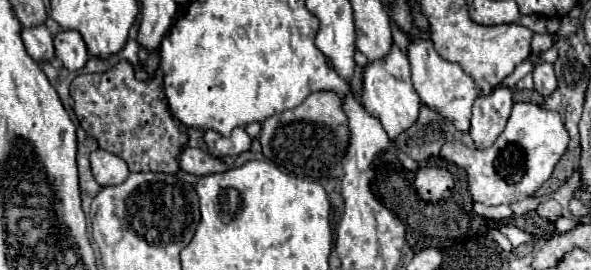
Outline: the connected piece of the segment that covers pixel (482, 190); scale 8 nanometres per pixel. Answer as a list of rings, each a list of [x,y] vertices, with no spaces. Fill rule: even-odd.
[[[514,103],[504,133],[486,151],[468,149],[462,141],[446,143],[442,157],[468,173],[468,189],[474,201],[484,205],[502,205],[526,199],[550,179],[554,165],[564,155],[570,135],[558,111],[548,111],[536,103]]]

